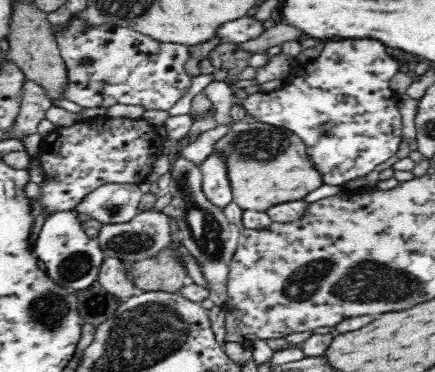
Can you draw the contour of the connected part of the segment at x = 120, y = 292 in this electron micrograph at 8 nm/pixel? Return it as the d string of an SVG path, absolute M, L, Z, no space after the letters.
M106 257L99 269L98 282L121 304L127 303L130 297L135 296L137 289L125 274L123 262L114 257Z

